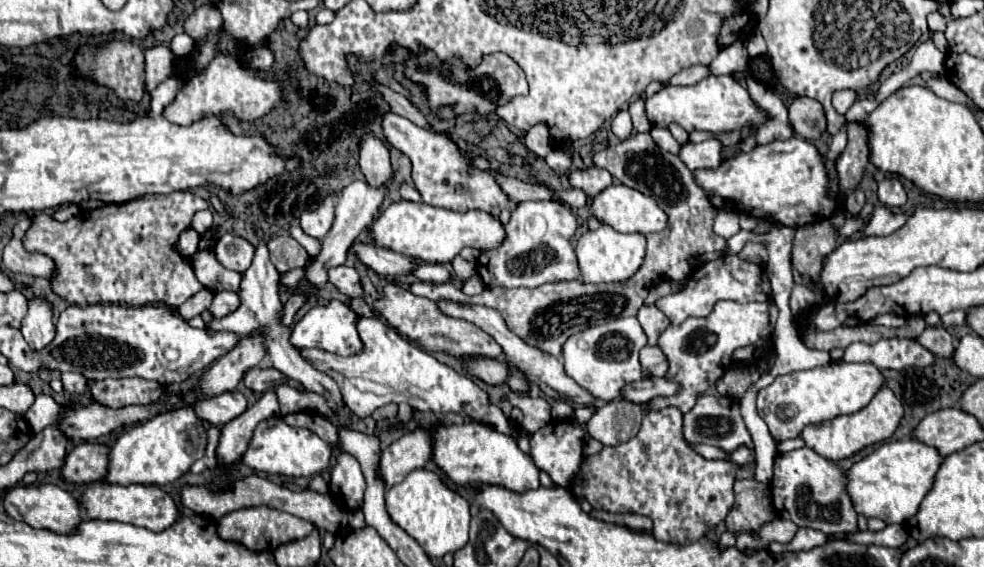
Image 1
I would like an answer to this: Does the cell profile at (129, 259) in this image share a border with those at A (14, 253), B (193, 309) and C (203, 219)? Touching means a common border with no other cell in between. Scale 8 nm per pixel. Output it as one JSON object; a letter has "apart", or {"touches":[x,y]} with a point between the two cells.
{"A":{"touches":[38,251]},"B":{"touches":[190,298]},"C":{"touches":[196,213]}}

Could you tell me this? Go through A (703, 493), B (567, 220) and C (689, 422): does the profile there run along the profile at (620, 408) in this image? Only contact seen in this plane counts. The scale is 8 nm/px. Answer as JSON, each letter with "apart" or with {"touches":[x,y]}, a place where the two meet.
{"A":{"touches":[629,438]},"B":"apart","C":"apart"}

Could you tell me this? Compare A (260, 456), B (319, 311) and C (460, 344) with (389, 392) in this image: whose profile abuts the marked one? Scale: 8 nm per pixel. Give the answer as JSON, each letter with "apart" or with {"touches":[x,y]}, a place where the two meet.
{"A":"apart","B":{"touches":[335,352]},"C":{"touches":[401,334]}}

